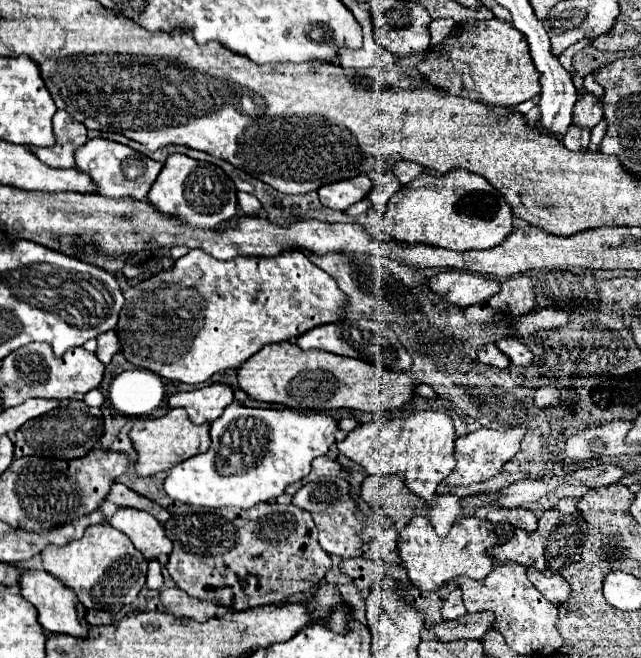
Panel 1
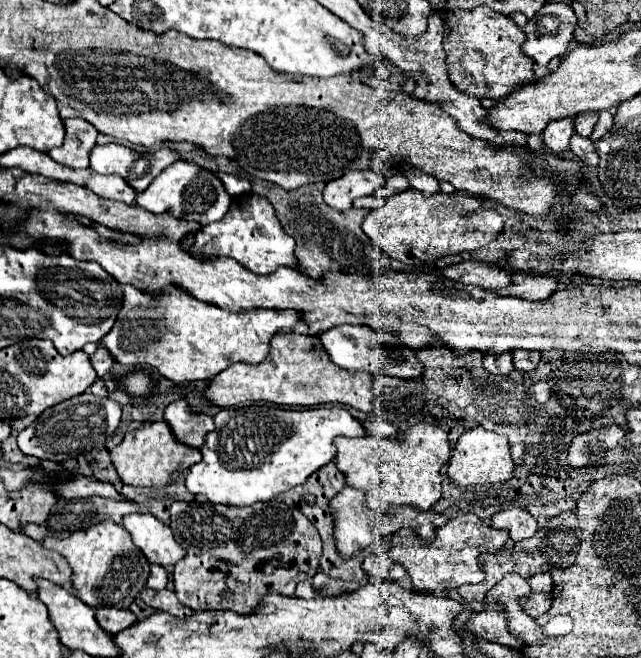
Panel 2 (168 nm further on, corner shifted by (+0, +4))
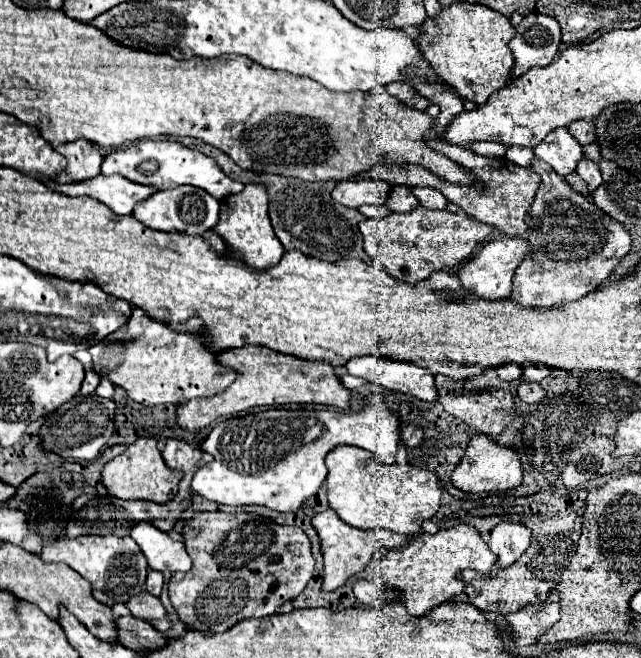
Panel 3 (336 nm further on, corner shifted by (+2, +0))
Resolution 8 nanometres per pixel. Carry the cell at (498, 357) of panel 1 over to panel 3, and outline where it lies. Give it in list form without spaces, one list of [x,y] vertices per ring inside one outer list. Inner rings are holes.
[[[502,364],[502,366],[496,366],[494,370],[500,380],[508,380],[508,382],[518,380],[522,376],[522,366],[518,366],[518,364]]]

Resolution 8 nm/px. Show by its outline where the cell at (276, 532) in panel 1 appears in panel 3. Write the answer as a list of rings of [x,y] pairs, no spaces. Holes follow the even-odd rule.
[[[194,512],[194,516],[184,522],[182,538],[188,556],[192,558],[192,568],[186,574],[174,572],[170,576],[168,594],[172,606],[178,612],[178,618],[184,620],[188,628],[222,632],[244,618],[270,616],[284,602],[296,598],[314,578],[316,560],[310,550],[310,538],[302,528],[278,524],[272,518],[264,518],[252,512]]]

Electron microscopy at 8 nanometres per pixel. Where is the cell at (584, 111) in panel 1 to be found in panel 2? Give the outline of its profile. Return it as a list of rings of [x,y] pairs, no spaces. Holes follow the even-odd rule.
[[[584,112],[584,114],[578,114],[578,116],[574,118],[574,130],[576,130],[576,134],[590,136],[592,130],[594,130],[596,120],[598,120],[598,114],[596,114],[596,112]]]

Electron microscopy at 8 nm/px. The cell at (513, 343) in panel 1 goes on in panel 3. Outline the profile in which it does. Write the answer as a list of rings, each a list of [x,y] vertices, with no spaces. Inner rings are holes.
[[[524,364],[522,366],[522,380],[528,382],[540,382],[550,374],[548,366],[538,366],[538,364]]]

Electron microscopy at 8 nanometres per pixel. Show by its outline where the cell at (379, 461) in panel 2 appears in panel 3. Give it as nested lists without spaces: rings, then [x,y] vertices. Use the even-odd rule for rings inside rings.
[[[338,444],[326,456],[328,502],[338,516],[356,528],[386,528],[398,534],[416,536],[426,518],[432,518],[440,508],[440,486],[434,472],[418,464],[386,466],[368,450],[358,446]]]

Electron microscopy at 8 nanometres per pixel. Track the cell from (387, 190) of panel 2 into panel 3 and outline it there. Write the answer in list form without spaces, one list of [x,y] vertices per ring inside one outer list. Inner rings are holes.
[[[392,186],[388,200],[386,200],[386,208],[392,212],[410,212],[418,206],[418,198],[412,194],[410,188],[406,186]]]

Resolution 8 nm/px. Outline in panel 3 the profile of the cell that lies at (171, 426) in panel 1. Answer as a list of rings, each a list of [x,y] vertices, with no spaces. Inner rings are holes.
[[[142,436],[134,444],[130,444],[120,456],[110,460],[102,470],[102,484],[108,492],[122,500],[150,500],[150,502],[170,502],[178,492],[178,482],[182,480],[182,472],[170,470],[158,450],[158,440],[154,436]]]

